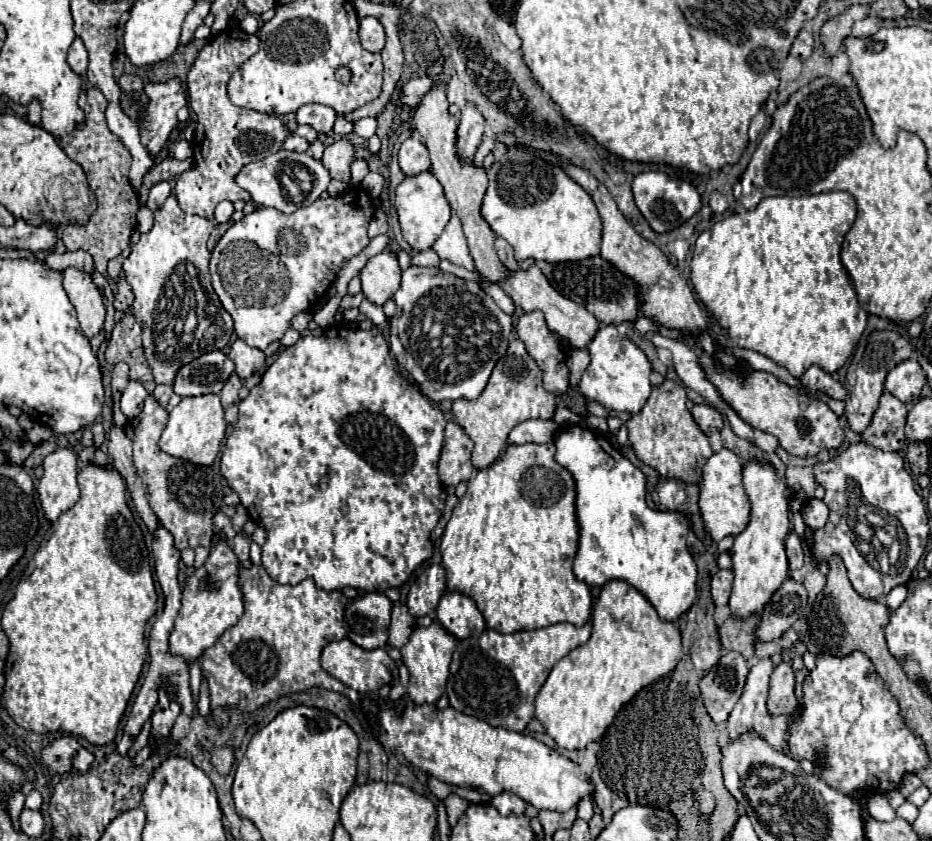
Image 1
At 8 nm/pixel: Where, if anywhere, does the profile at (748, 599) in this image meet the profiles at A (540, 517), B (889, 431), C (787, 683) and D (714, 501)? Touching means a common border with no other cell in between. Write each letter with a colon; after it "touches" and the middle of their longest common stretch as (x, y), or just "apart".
A: apart
B: apart
C: apart
D: touches (748, 500)

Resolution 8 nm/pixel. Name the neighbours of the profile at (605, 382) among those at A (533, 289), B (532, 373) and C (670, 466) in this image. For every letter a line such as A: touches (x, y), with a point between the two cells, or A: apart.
A: touches (594, 336)
B: apart
C: touches (644, 403)

